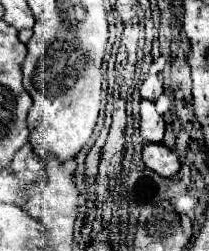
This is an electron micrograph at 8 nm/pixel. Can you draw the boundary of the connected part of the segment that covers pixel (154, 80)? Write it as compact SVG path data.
M149 75L149 77L143 81L143 85L141 85L139 93L141 93L141 97L143 97L143 99L155 101L155 99L157 99L157 97L163 93L163 85L161 85L161 79L159 79L157 75Z

